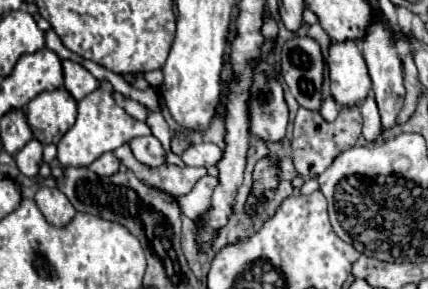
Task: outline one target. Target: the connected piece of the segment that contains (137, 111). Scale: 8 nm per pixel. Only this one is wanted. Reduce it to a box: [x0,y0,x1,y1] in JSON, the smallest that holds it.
[113,90,149,122]

